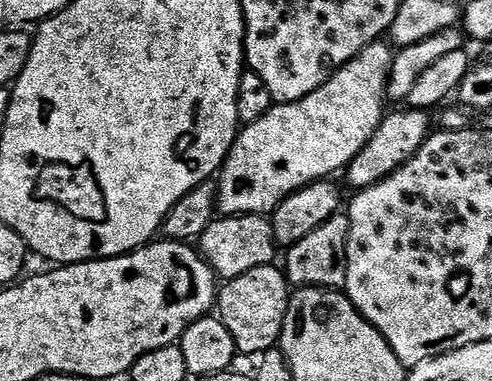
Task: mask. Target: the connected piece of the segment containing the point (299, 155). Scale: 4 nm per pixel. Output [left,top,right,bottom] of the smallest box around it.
[216,40,394,217]

